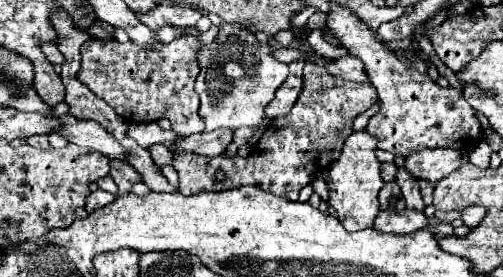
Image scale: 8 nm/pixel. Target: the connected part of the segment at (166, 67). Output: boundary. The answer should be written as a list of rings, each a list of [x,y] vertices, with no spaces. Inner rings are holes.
[[[90,37],[82,45],[82,67],[78,71],[78,79],[92,93],[96,93],[96,97],[104,99],[118,115],[122,115],[122,119],[146,121],[146,123],[158,121],[158,119],[170,119],[172,131],[176,135],[188,137],[188,135],[204,131],[204,123],[198,117],[198,103],[200,101],[194,91],[194,81],[200,73],[198,61],[196,61],[196,49],[198,49],[196,37],[180,37],[180,39],[174,39],[170,45],[156,43],[156,45],[152,45],[152,49],[140,49],[138,45],[132,45],[132,41],[118,43],[116,39],[102,41],[102,39]]]

